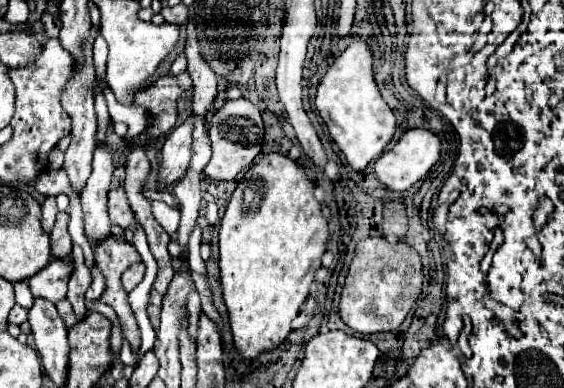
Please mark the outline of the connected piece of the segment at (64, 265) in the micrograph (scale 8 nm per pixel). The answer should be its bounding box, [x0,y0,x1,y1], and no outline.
[28,258,70,304]

